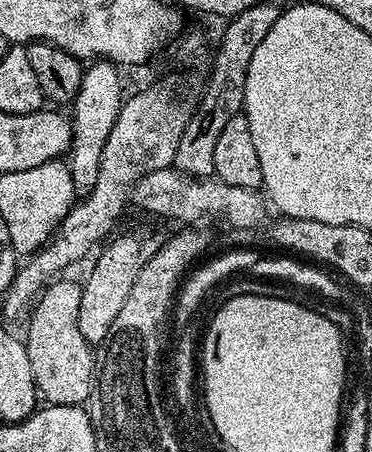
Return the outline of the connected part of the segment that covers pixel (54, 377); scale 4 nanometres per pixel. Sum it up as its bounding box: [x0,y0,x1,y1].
[23,279,92,406]

